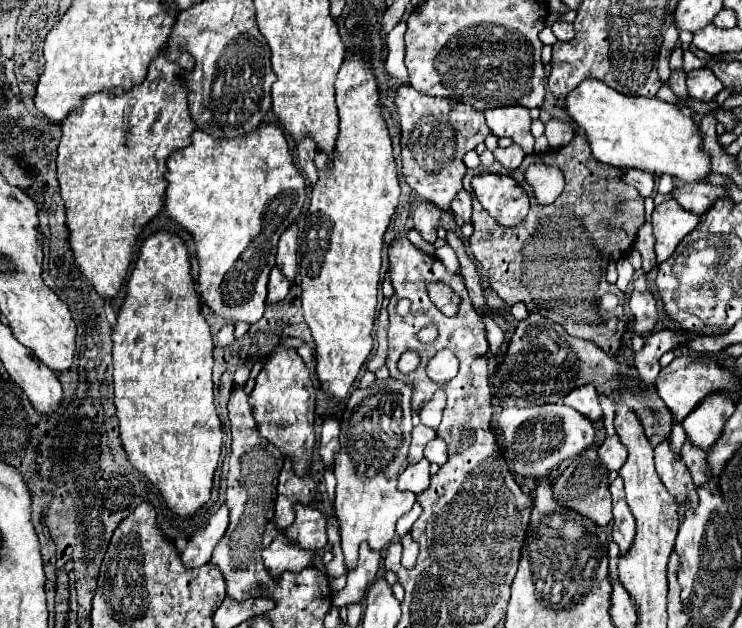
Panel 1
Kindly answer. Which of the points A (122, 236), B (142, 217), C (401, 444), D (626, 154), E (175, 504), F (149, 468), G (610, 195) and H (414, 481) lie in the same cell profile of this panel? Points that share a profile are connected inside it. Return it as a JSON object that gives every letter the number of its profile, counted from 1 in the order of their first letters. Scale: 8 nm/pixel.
{"A":1,"B":1,"C":2,"D":3,"E":4,"F":4,"G":5,"H":6}

